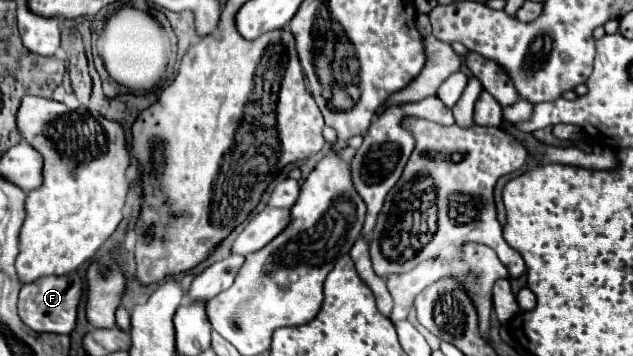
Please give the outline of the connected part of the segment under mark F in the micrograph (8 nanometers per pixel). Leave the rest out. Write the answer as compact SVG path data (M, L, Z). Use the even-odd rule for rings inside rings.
M71 271L69 275L63 275L63 277L47 275L47 277L35 279L33 283L25 283L21 287L19 317L33 331L69 335L77 325L77 307L79 307L81 295L83 295L83 277L77 271Z

